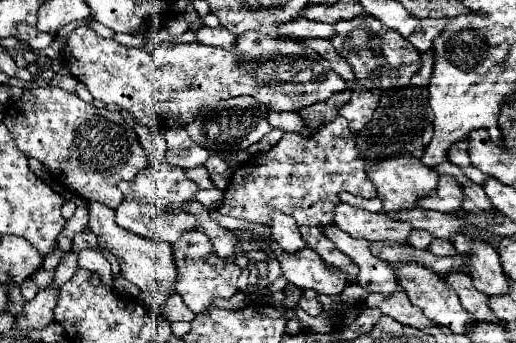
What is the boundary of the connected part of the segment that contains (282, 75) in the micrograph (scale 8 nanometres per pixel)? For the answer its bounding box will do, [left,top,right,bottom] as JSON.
[62,26,348,130]

